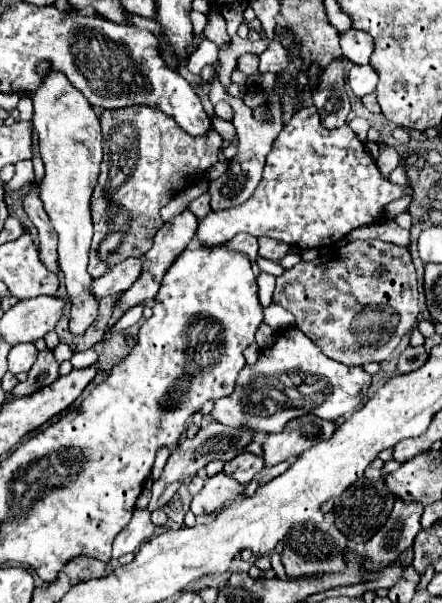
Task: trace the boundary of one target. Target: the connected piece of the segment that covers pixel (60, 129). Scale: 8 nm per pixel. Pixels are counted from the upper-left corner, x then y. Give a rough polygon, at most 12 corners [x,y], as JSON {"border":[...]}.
{"border":[[63,73],[33,99],[45,177],[59,235],[69,331],[97,317],[87,293],[89,197],[103,159],[99,117]]}

